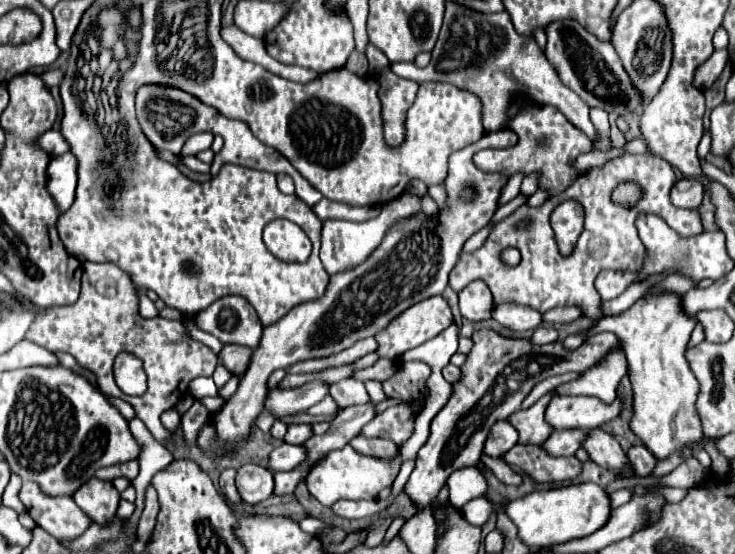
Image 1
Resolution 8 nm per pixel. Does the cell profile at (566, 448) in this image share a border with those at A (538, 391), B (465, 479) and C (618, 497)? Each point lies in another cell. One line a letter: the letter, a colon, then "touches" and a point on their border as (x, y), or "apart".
A: apart
B: apart
C: apart

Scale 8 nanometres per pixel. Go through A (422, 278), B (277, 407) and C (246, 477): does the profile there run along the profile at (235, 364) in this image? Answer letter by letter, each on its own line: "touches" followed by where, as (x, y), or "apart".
A: touches (248, 363)
B: apart
C: apart

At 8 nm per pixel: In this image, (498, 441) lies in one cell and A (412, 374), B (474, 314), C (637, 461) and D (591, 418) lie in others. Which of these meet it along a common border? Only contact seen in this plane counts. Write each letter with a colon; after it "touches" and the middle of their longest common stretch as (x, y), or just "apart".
A: apart
B: apart
C: apart
D: apart

